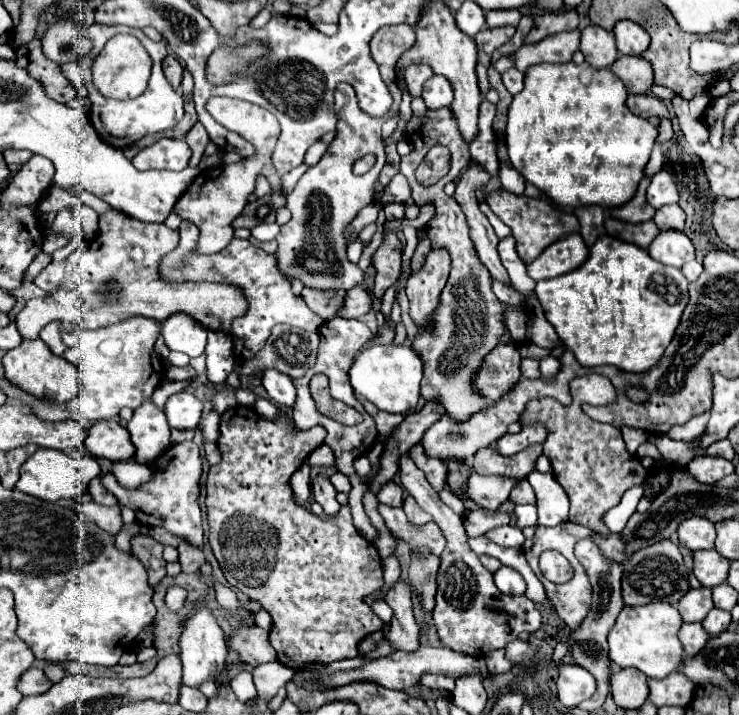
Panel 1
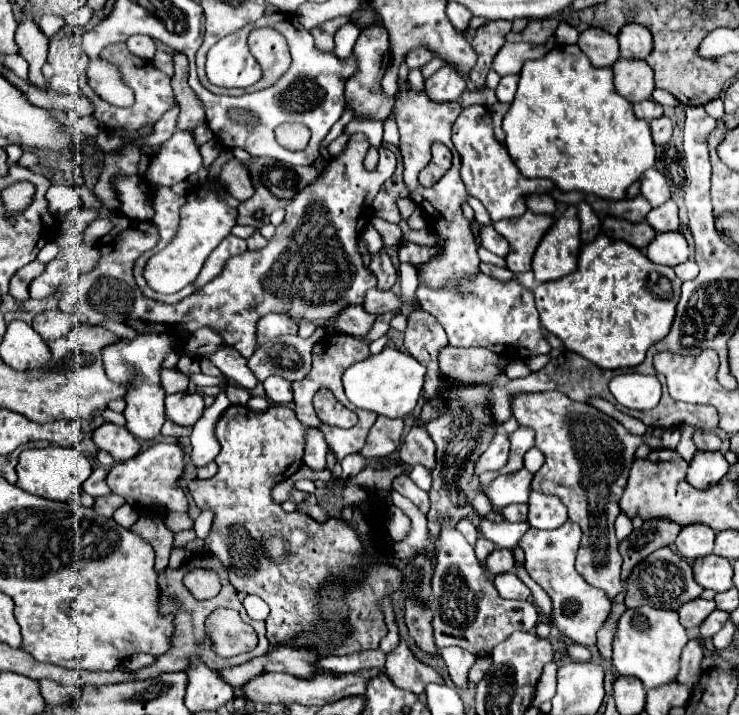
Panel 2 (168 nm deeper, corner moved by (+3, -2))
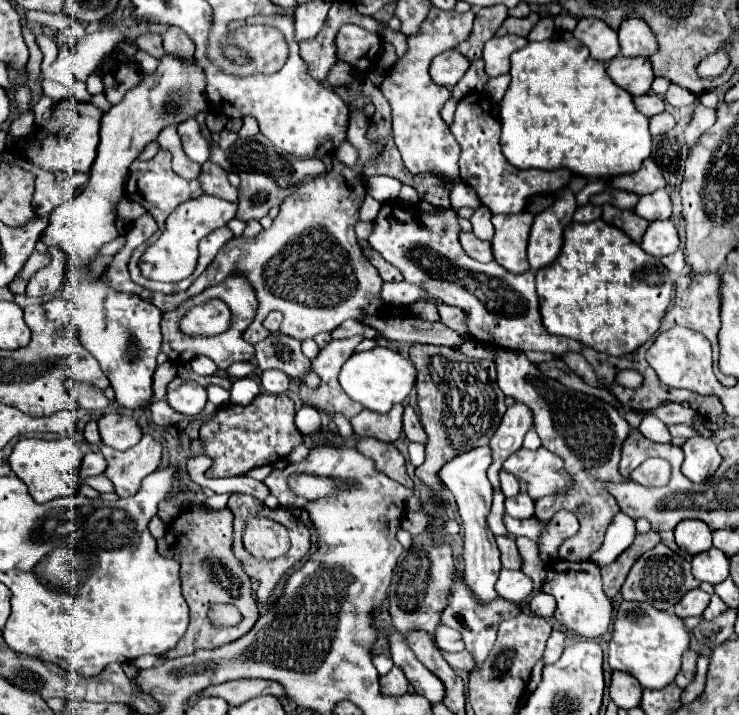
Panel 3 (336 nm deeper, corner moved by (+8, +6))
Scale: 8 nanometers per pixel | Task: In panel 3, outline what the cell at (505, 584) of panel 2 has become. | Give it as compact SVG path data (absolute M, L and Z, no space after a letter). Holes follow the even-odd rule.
M501 570L499 580L495 584L495 590L499 596L503 596L507 600L521 602L531 594L533 582L519 570Z

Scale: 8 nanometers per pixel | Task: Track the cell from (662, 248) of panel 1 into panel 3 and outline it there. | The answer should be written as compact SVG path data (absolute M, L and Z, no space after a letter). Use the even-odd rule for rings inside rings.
M671 220L651 222L641 240L641 248L655 258L673 254L679 248L679 234L675 224Z

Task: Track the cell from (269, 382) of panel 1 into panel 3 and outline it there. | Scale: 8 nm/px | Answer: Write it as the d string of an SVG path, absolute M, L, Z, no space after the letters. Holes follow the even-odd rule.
M267 370L261 374L261 386L269 394L283 394L289 386L289 376L279 372L279 370Z

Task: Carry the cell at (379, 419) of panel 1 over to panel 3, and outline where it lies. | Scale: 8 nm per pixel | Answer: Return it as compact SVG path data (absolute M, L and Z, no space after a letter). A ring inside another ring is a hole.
M395 404L391 412L379 416L377 412L363 410L353 420L351 426L359 438L377 438L383 442L395 442L401 434L403 404Z

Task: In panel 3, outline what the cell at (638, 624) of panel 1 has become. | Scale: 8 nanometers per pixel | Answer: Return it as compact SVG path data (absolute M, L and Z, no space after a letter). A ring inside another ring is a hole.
M623 600L615 612L613 638L609 640L609 664L613 670L629 672L643 688L663 688L679 672L681 654L689 648L689 632L683 620L671 612L657 610L645 602Z

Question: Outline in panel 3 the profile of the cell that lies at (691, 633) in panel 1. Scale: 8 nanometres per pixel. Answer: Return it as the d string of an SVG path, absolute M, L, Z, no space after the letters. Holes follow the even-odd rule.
M687 650L687 652L683 654L683 664L681 664L681 670L679 670L675 682L677 682L681 688L685 688L687 684L691 684L691 682L695 680L695 674L697 674L697 652Z

